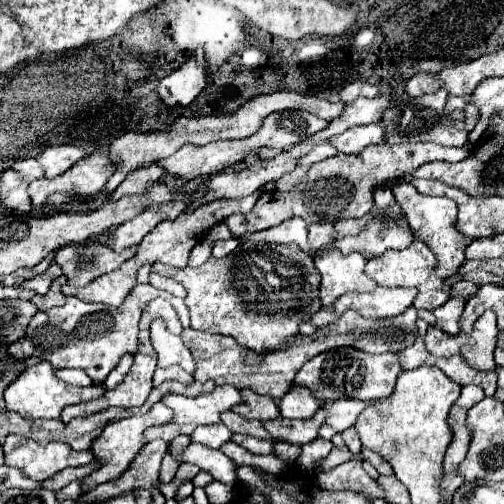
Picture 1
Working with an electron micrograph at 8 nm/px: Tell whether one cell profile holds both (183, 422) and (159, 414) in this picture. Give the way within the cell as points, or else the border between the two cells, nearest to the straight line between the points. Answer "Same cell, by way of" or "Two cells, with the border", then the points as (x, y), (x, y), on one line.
Two cells, with the border (146, 443), (143, 436), (149, 428), (169, 424), (169, 422), (173, 421), (174, 412), (161, 401)

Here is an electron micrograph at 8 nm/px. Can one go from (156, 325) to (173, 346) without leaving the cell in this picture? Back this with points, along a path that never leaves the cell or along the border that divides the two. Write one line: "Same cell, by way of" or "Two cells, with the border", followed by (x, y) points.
Same cell, by way of (162, 338)

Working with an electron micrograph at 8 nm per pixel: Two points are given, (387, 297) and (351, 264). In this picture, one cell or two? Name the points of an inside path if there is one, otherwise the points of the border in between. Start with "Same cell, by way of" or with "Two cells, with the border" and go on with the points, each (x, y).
Two cells, with the border (322, 307), (332, 306), (341, 296), (343, 296), (343, 294), (348, 294), (351, 292), (372, 292), (373, 290), (377, 289), (378, 285)

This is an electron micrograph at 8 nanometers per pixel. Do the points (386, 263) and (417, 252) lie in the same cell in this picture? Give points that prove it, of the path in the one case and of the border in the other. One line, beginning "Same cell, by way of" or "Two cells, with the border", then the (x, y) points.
Same cell, by way of (401, 260)

